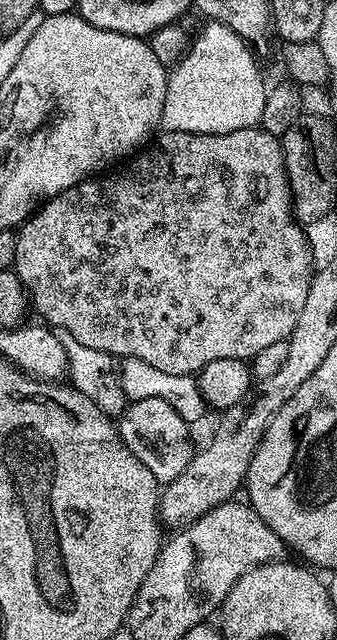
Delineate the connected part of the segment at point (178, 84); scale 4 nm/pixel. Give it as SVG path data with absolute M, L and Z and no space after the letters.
M213 22L203 23L198 37L189 41L188 47L177 63L169 69L164 94L164 114L161 127L168 132L192 134L228 134L232 130L256 128L262 123L268 84L262 81L262 72L254 61L251 45L247 44L228 26Z

